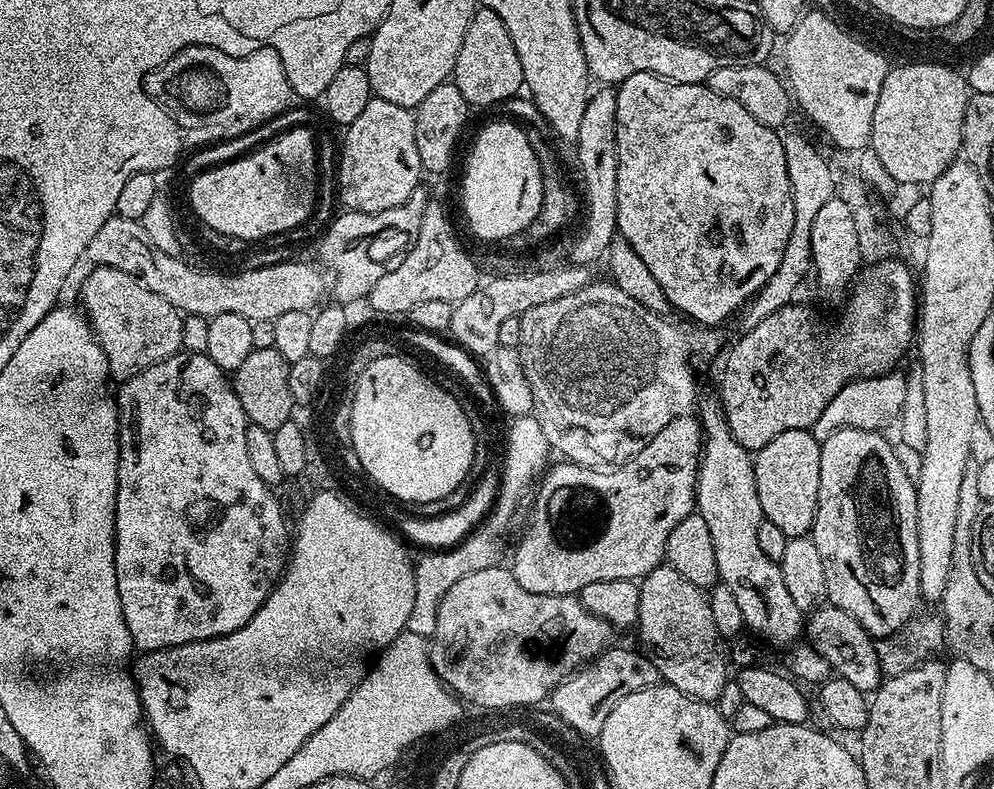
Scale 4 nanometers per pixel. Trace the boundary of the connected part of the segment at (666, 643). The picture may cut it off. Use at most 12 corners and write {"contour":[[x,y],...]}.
{"contour":[[665,562],[638,629],[663,683],[714,702],[730,679],[709,597]]}

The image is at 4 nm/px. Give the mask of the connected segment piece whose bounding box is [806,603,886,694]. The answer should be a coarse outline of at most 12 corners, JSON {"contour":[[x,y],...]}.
{"contour":[[829,603],[806,620],[806,640],[835,675],[875,692],[886,675],[877,641]]}

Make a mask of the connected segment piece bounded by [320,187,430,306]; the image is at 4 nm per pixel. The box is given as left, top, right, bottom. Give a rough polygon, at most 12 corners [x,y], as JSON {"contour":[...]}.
{"contour":[[429,193],[381,212],[341,211],[320,252],[335,299],[363,301],[385,265],[364,256],[383,232],[415,238]]}

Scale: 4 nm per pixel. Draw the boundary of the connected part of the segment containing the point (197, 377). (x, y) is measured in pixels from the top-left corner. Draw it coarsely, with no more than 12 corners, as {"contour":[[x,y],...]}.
{"contour":[[206,354],[121,383],[141,653],[246,626],[290,524]]}

